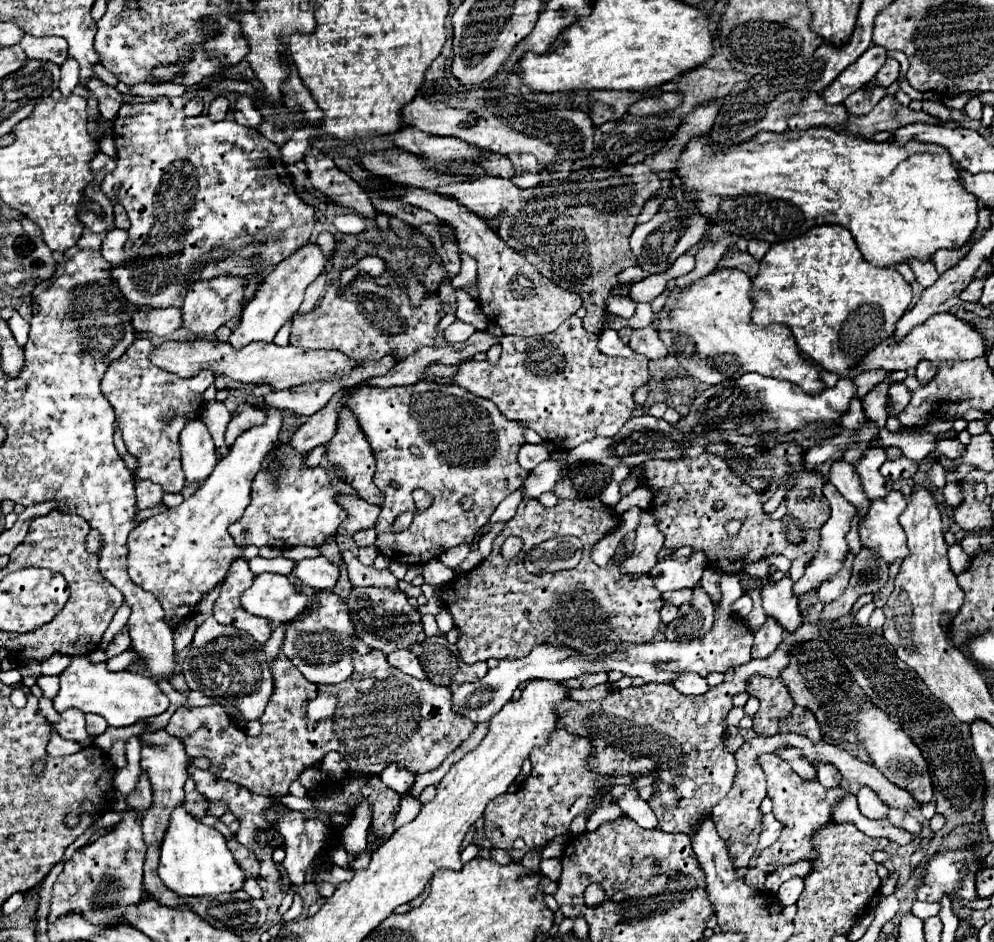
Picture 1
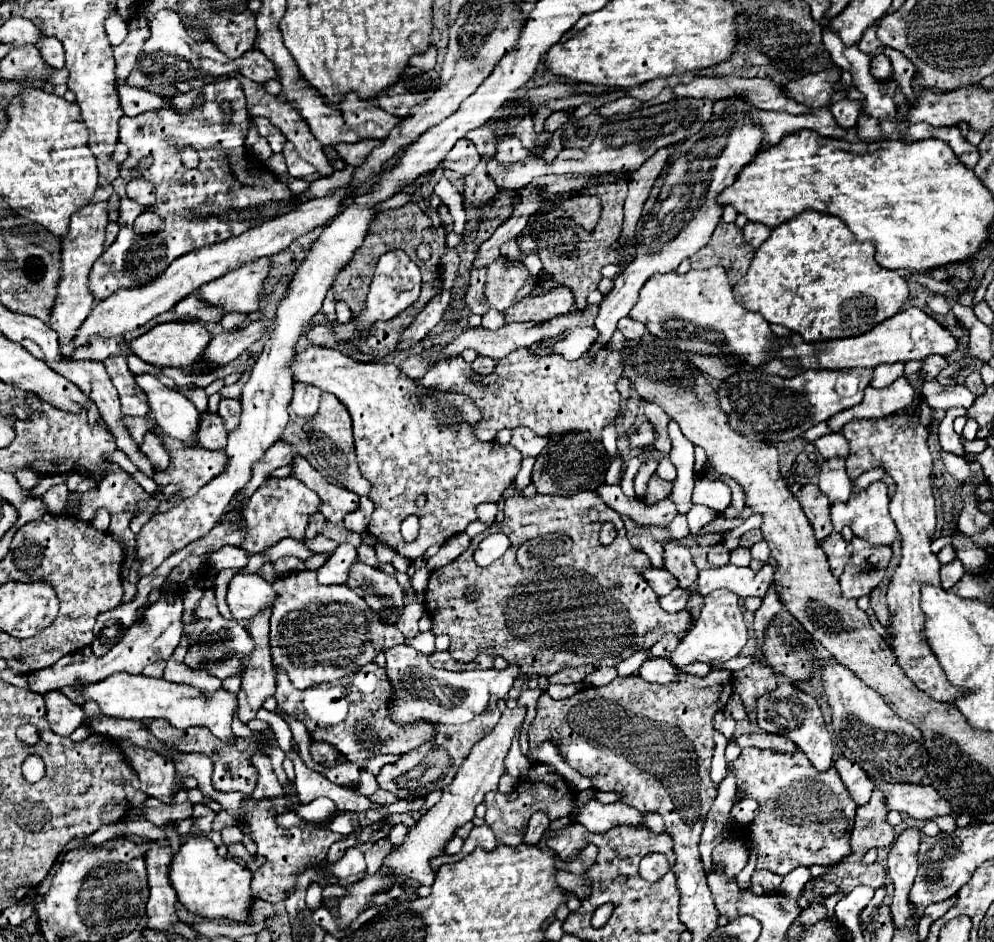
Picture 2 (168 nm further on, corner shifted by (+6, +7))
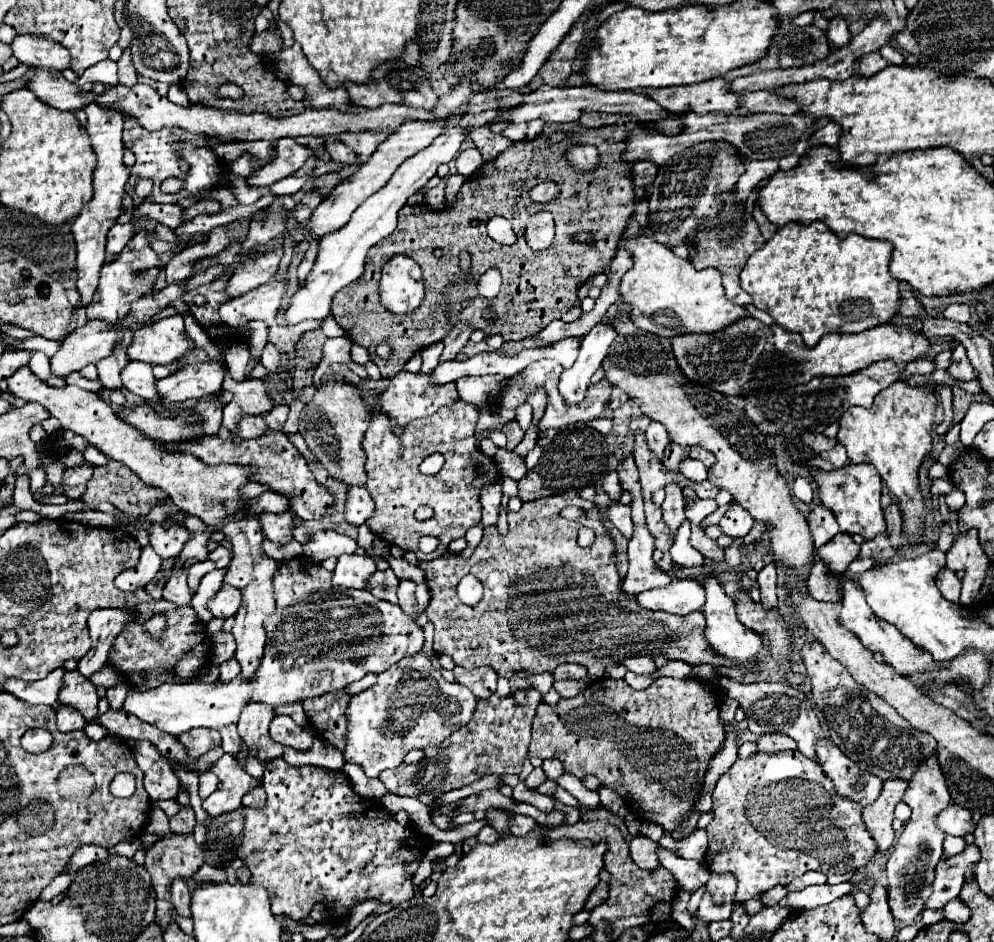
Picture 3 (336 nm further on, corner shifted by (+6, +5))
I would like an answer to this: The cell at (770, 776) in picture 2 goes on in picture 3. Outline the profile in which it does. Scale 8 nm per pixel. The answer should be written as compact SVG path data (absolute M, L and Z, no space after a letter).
M786 750L786 752L776 752L776 754L754 754L746 760L738 758L730 770L726 774L720 776L714 792L712 792L712 800L714 800L714 820L708 824L706 832L708 832L708 852L706 852L706 862L710 866L710 870L714 872L734 872L736 878L738 878L738 892L736 892L736 902L746 902L754 896L760 896L762 892L766 892L768 888L772 886L786 886L790 884L794 878L802 876L804 872L808 870L816 870L816 872L822 872L822 874L844 874L844 872L850 872L850 870L856 870L860 866L864 866L876 852L876 844L872 840L872 836L868 834L862 818L860 818L860 812L862 812L862 806L854 800L848 800L848 798L842 798L838 796L838 792L834 790L834 784L830 782L830 778L826 778L826 774L822 774L822 768L818 766L818 762L812 762L810 758L806 758L804 754L800 754L798 750Z

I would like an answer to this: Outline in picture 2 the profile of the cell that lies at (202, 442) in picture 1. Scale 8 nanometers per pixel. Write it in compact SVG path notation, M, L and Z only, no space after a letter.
M140 374L136 376L136 384L144 390L150 410L158 426L164 430L166 436L172 436L188 446L196 446L194 434L198 430L198 410L196 406L176 390L166 388L156 376Z

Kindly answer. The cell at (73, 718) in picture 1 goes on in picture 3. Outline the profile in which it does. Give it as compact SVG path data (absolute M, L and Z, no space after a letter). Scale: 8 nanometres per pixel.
M70 706L58 708L56 718L58 718L60 732L74 732L74 730L82 730L86 726L86 720L82 718L82 714L78 714L78 710L74 710Z

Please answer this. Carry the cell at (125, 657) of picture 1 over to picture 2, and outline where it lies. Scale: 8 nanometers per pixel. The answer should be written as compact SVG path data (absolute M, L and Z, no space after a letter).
M166 584L162 588L162 596L158 602L150 604L142 618L136 620L122 636L122 640L110 648L108 654L96 658L96 656L82 656L80 652L72 652L70 656L62 656L62 660L58 660L58 664L54 664L54 668L44 668L42 672L34 672L28 676L28 690L36 692L36 694L48 694L48 692L56 692L62 690L66 686L74 686L74 684L92 684L92 682L100 682L106 680L108 676L116 674L116 672L128 672L128 674L142 674L142 670L156 662L156 660L168 660L172 656L172 652L176 650L180 638L182 638L182 612L184 612L184 604L182 604L182 596L178 586L174 584Z

